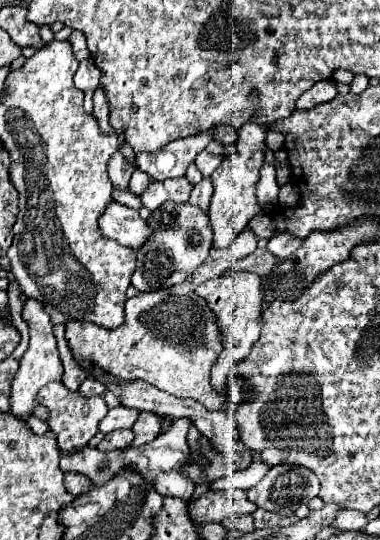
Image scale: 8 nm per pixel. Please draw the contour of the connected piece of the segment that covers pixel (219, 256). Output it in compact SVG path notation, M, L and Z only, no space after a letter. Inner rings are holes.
M245 229L229 249L211 249L205 263L197 267L193 275L189 275L181 285L151 293L139 293L137 297L127 299L127 321L117 329L97 327L95 323L67 321L65 339L75 363L85 371L87 377L91 377L95 369L101 369L103 373L119 379L121 383L133 383L139 379L173 397L195 399L207 409L233 409L245 399L245 395L239 395L237 403L229 405L227 395L213 391L209 383L211 365L221 353L221 339L217 339L217 329L209 315L209 307L205 307L205 301L199 299L195 287L207 279L219 277L237 259L251 255L255 249L257 237L251 233L251 229Z

